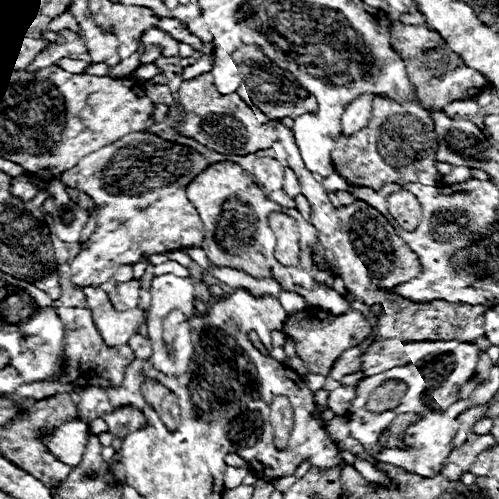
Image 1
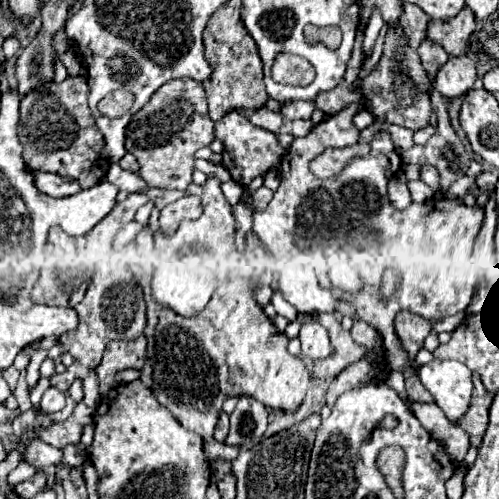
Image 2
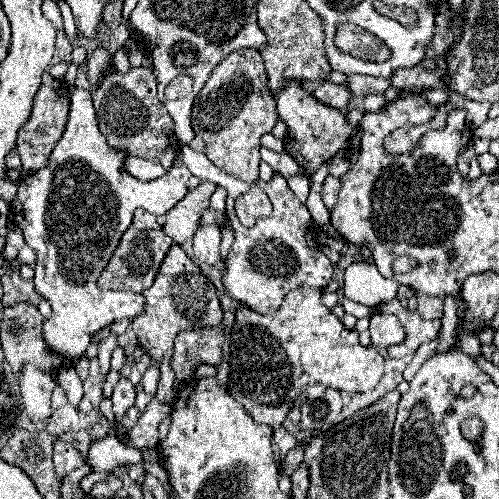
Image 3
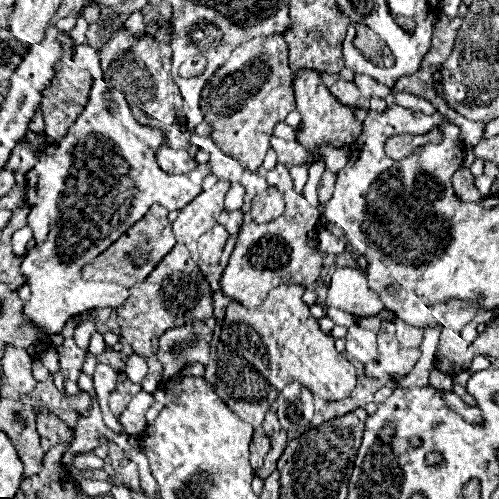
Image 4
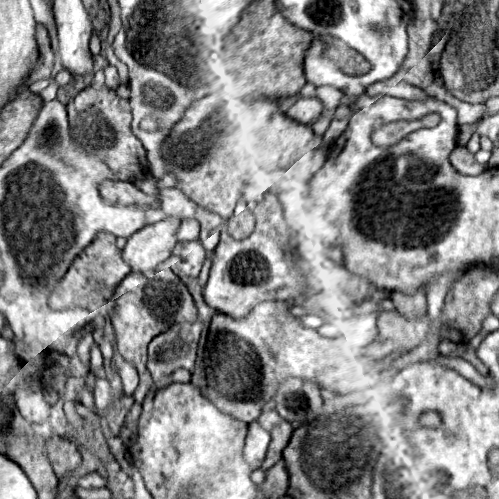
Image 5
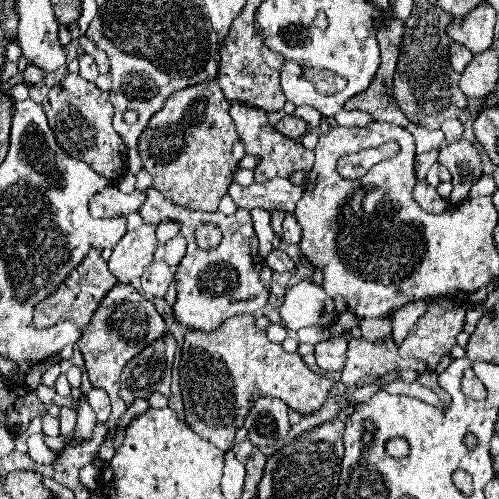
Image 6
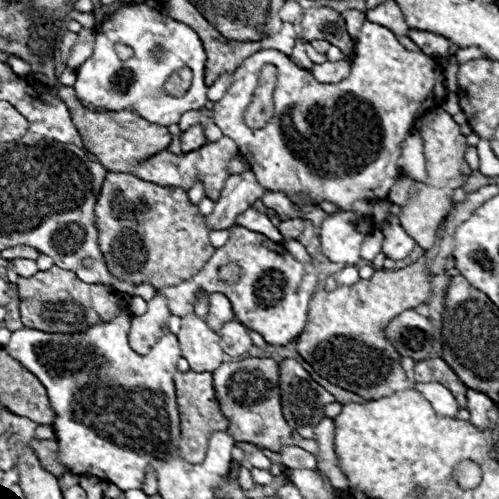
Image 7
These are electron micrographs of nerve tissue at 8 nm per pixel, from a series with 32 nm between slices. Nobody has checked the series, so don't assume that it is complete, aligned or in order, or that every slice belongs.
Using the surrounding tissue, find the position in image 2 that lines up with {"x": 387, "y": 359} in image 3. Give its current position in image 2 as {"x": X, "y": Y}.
{"x": 312, "y": 375}

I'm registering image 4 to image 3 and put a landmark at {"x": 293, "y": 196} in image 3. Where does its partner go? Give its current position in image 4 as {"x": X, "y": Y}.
{"x": 290, "y": 181}

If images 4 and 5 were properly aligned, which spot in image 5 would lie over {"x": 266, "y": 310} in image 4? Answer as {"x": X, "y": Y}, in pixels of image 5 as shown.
{"x": 253, "y": 322}

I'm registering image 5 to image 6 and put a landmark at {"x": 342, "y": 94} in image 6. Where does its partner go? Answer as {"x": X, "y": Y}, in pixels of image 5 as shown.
{"x": 367, "y": 78}

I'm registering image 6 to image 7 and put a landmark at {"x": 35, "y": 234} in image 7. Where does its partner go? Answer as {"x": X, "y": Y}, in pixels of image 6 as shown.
{"x": 121, "y": 57}

